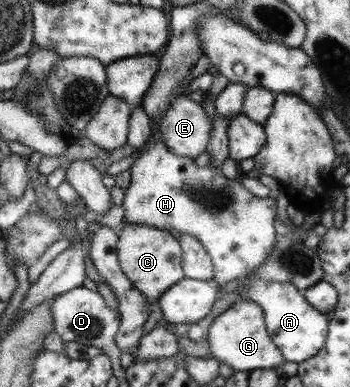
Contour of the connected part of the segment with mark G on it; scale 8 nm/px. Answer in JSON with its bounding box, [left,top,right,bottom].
[206,298,285,371]

